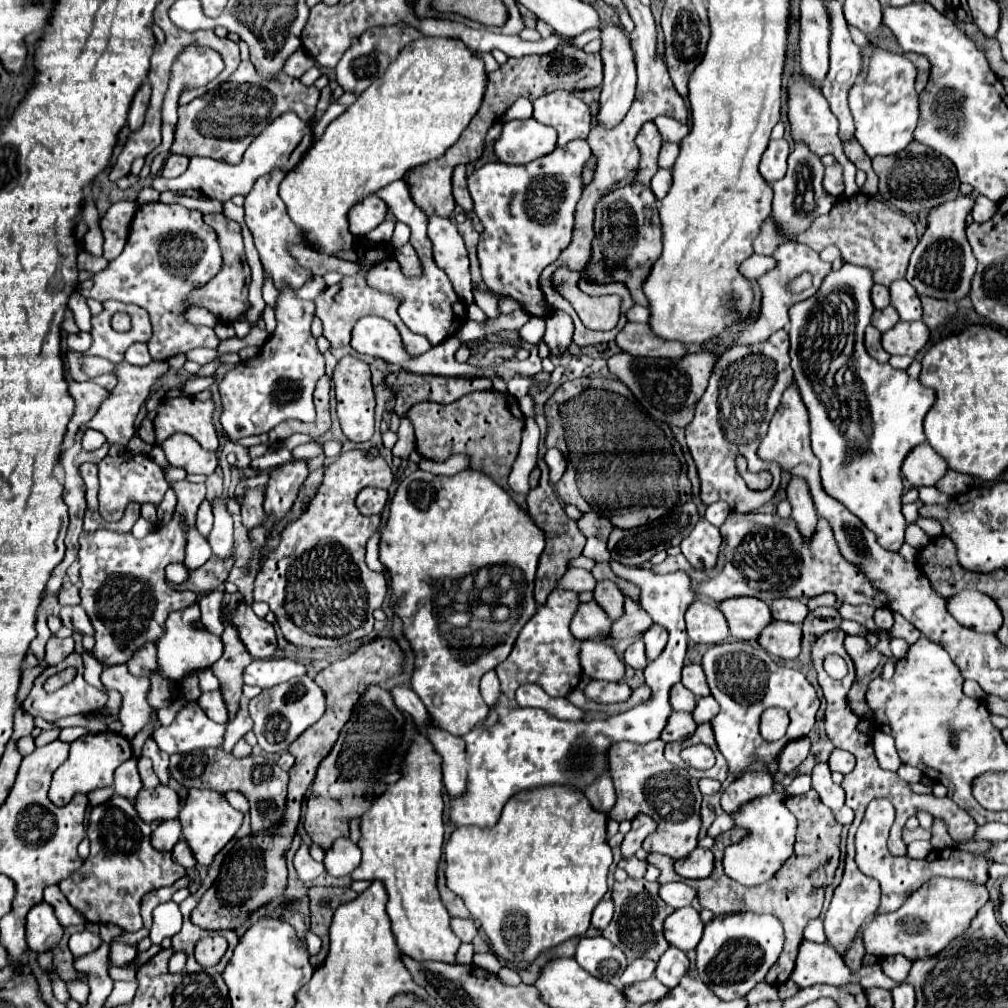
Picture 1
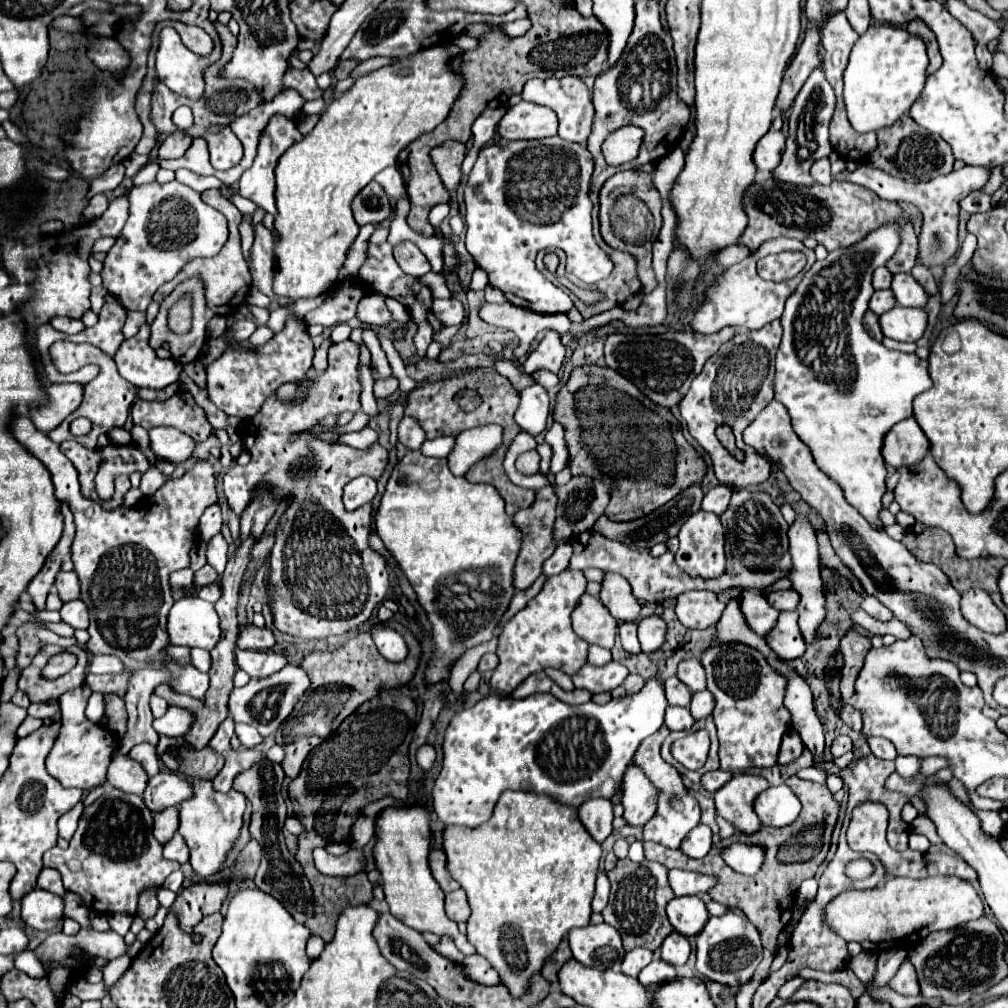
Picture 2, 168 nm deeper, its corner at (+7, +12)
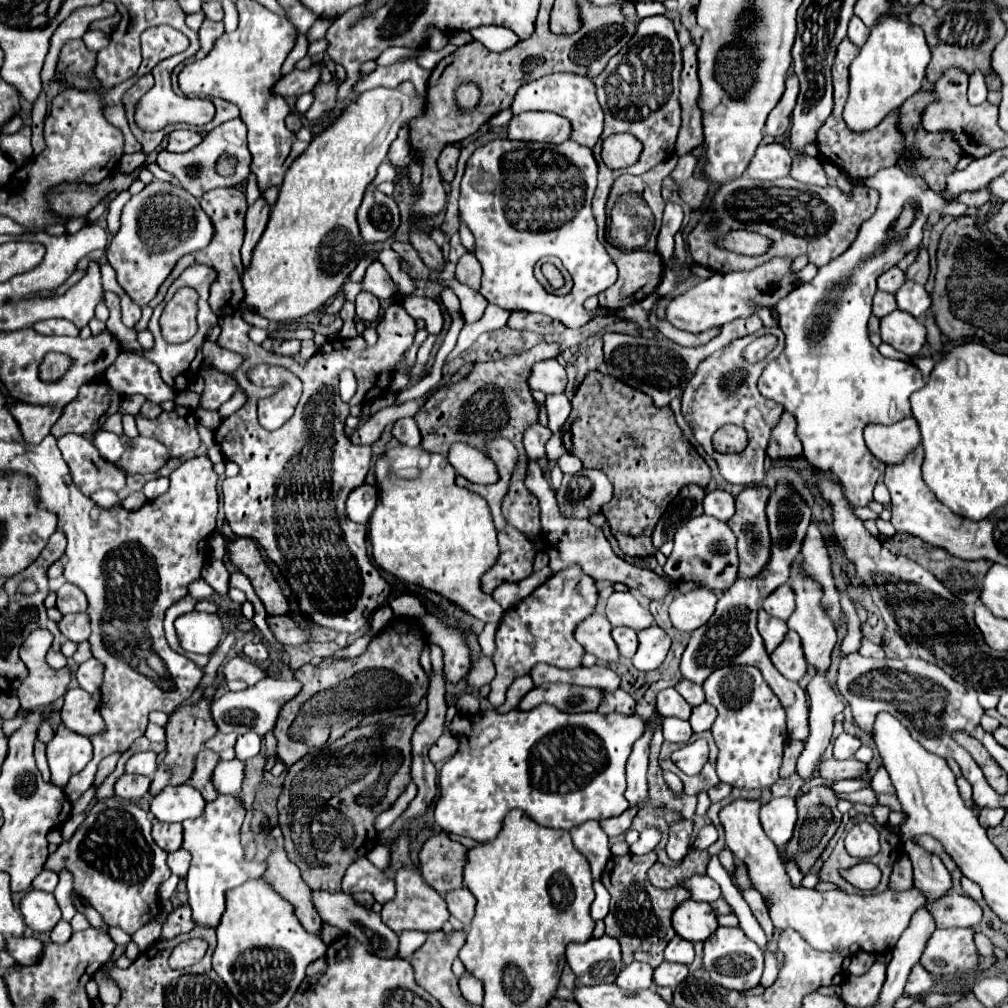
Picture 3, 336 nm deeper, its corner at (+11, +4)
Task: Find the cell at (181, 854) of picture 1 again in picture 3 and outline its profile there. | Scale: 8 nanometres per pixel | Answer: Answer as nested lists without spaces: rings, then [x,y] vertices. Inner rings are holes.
[[[178,849],[174,853],[168,853],[168,867],[170,867],[170,871],[174,875],[184,877],[188,873],[188,869],[190,869],[190,859],[192,857],[190,857],[190,853],[186,849]]]

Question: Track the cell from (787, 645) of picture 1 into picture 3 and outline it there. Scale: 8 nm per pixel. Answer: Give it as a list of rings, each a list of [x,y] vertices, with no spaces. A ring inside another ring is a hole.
[[[788,631],[784,641],[770,655],[774,667],[790,681],[800,681],[806,675],[808,663],[802,653],[800,637],[796,631]]]

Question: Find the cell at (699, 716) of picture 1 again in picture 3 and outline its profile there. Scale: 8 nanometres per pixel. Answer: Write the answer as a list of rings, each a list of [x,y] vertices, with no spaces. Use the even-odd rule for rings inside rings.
[[[702,703],[700,707],[694,707],[692,709],[692,715],[690,715],[690,725],[694,729],[694,733],[702,733],[702,731],[708,731],[716,719],[716,709],[708,703]]]

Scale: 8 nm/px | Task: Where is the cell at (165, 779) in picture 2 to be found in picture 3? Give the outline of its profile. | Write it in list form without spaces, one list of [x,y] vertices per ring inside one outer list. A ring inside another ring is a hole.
[[[191,783],[166,787],[150,801],[150,811],[158,821],[166,823],[182,823],[184,819],[194,819],[204,813],[204,797]]]

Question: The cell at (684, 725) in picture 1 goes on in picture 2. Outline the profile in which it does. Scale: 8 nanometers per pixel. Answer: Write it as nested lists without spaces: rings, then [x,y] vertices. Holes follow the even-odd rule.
[[[668,705],[666,709],[666,727],[672,731],[688,731],[694,723],[694,717],[690,715],[688,707],[678,707],[678,705]]]

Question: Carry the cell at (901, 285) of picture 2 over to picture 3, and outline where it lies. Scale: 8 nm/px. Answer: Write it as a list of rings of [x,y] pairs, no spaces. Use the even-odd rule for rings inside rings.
[[[906,281],[898,291],[896,291],[896,301],[898,301],[898,307],[904,309],[906,313],[914,315],[914,317],[920,317],[922,313],[926,313],[932,305],[932,299],[930,295],[926,293],[924,285],[916,285],[912,281]]]

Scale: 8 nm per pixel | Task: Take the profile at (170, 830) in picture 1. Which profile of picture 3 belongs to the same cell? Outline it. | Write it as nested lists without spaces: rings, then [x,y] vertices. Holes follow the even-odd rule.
[[[156,823],[152,827],[152,837],[164,851],[176,851],[182,847],[182,825]]]

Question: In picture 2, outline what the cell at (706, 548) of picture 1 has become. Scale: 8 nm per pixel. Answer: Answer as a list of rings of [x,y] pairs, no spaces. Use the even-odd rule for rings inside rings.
[[[698,511],[694,513],[678,533],[680,547],[676,551],[676,565],[692,577],[718,577],[724,571],[726,555],[724,555],[724,527],[714,513]]]

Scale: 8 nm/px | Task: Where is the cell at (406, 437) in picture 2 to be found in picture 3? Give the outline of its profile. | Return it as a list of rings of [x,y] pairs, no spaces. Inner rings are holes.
[[[404,417],[404,419],[396,421],[396,423],[394,423],[394,429],[392,429],[392,435],[394,435],[402,445],[410,445],[410,447],[418,447],[420,441],[422,441],[414,417]]]

